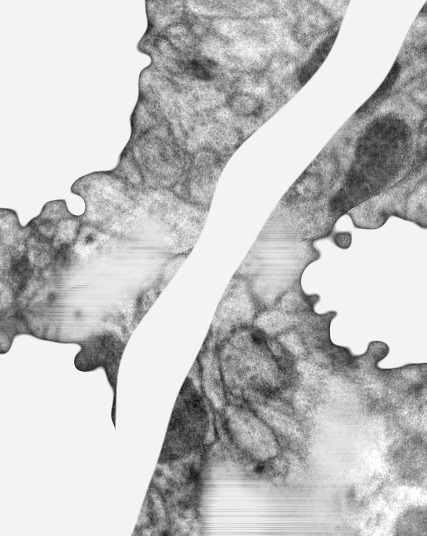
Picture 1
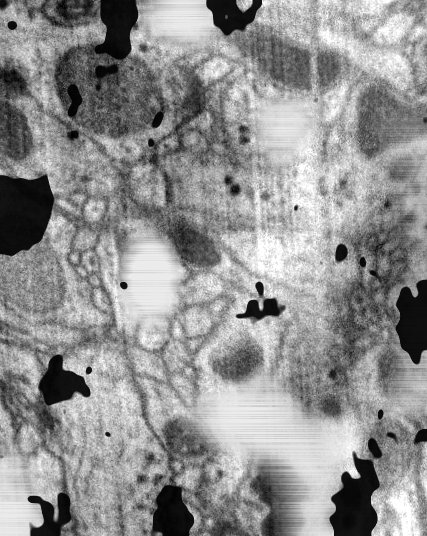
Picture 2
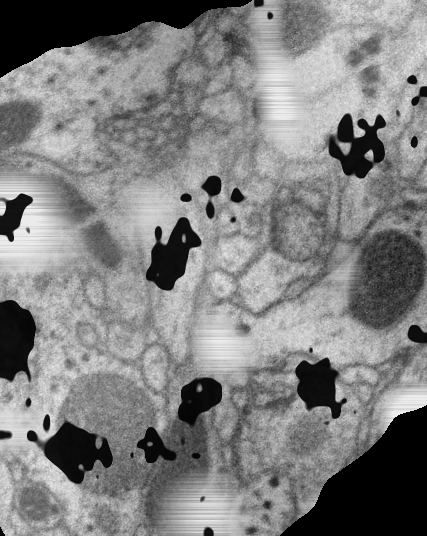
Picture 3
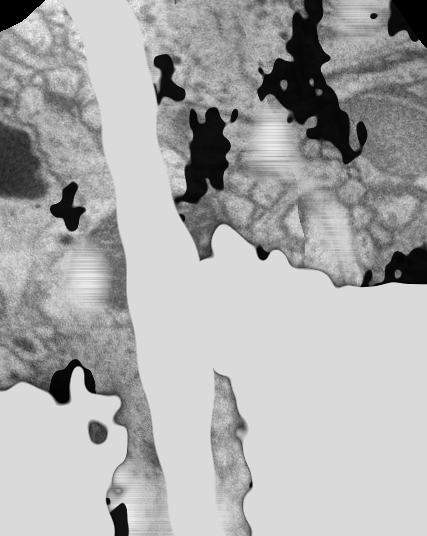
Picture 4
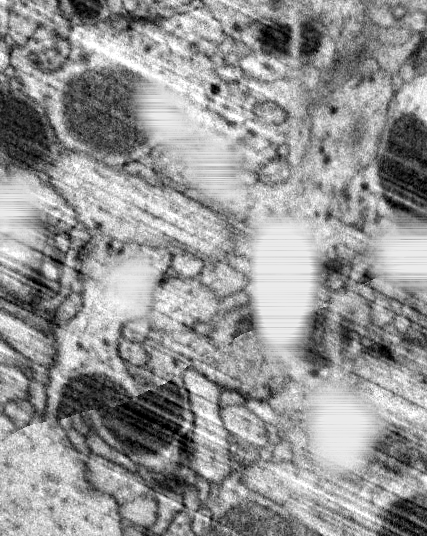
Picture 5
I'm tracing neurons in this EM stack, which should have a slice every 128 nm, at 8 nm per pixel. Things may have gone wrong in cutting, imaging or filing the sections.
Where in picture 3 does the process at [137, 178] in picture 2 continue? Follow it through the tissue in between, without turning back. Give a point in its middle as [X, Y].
[154, 363]

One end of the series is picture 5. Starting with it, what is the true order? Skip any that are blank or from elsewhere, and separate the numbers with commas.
5, 1, 3, 2, 4

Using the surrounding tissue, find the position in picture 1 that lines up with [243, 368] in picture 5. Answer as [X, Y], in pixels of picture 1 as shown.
[257, 374]

